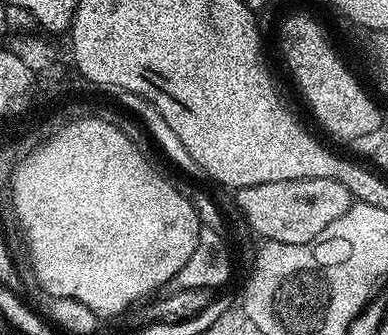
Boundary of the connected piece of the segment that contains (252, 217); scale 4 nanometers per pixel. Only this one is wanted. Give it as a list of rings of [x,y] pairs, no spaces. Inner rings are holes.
[[[334,177],[324,179],[292,179],[291,181],[271,181],[263,185],[242,187],[236,192],[237,207],[249,227],[262,240],[270,243],[286,243],[287,245],[303,245],[331,221],[343,217],[351,206],[351,191]]]

